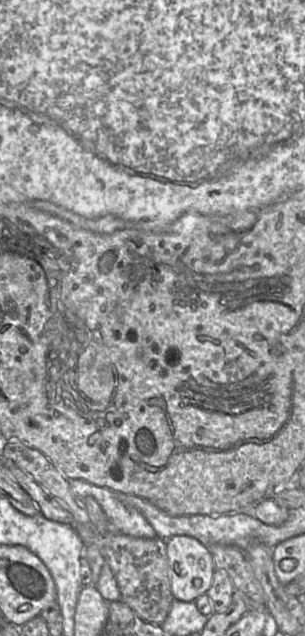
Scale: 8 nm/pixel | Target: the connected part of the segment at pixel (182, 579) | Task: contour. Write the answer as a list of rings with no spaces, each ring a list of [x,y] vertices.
[[[186,535],[171,537],[167,557],[175,600],[195,602],[209,590],[216,568],[211,552],[199,540]]]

